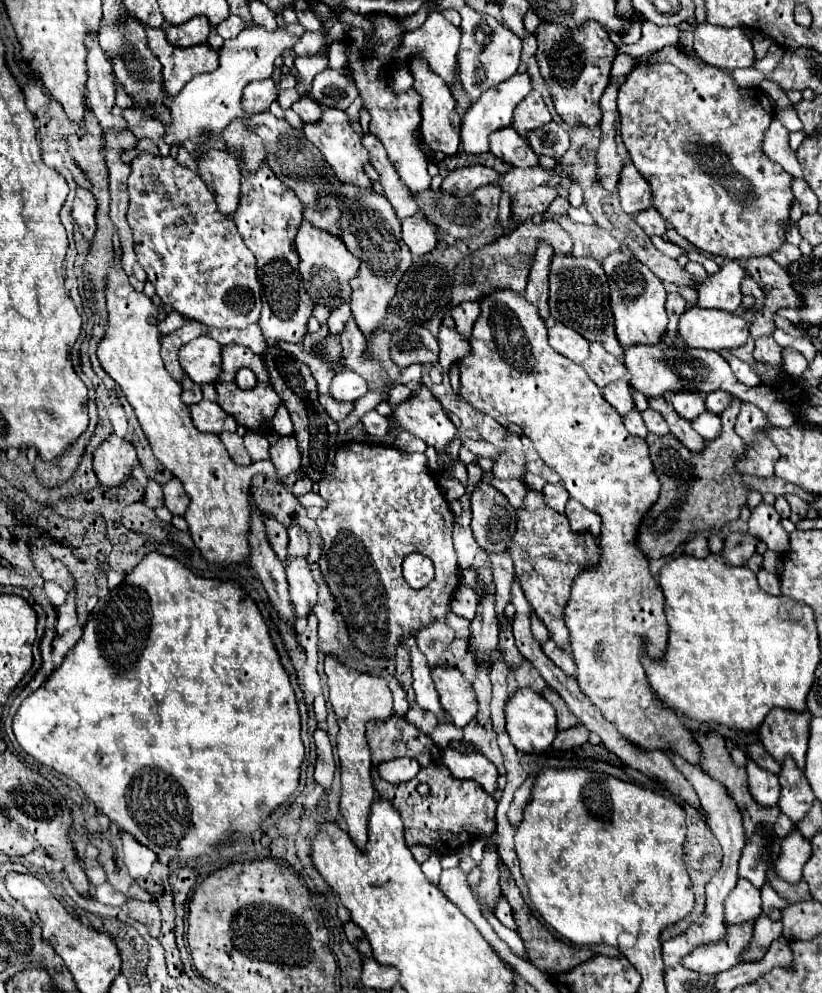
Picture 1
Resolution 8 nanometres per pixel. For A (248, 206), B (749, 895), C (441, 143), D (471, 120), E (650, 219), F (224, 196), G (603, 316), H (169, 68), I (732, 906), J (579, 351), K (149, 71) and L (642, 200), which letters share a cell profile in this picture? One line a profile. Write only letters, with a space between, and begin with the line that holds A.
A
B I
C
D
E
F
G
H
J
K
L

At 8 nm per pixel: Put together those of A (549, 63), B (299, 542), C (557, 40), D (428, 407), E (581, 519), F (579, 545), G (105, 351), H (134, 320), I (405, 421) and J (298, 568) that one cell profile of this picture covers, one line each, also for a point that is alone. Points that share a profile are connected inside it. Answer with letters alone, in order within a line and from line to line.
A C
B
D I
E
F
G H
J

